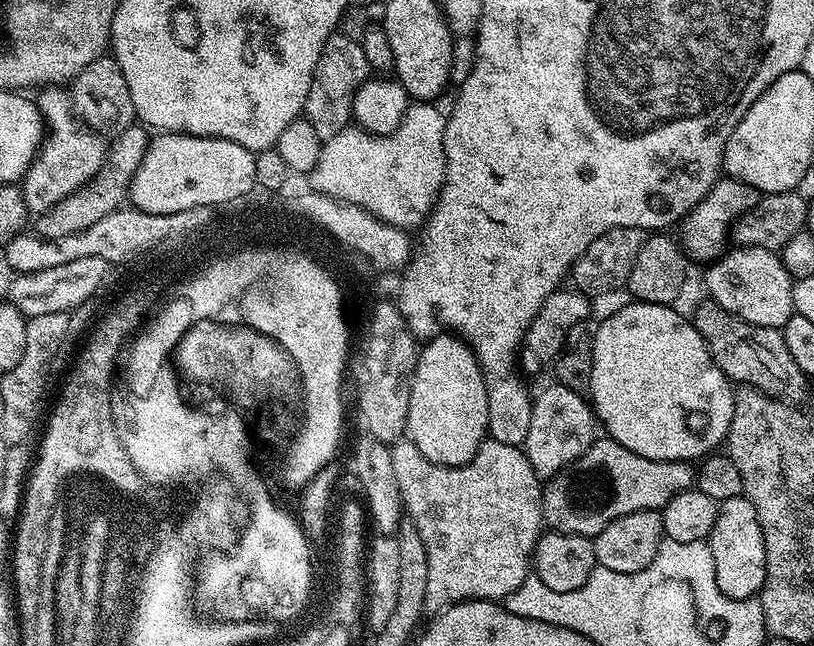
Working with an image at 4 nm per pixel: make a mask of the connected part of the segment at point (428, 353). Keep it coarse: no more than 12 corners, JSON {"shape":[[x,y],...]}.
{"shape":[[455,334],[419,349],[406,436],[460,468],[488,436],[484,371]]}

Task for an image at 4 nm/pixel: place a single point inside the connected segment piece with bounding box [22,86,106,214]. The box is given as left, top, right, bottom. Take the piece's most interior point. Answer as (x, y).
(71, 154)

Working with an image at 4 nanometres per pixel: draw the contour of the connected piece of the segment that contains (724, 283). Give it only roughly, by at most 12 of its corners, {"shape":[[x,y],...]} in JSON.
{"shape":[[736,246],[705,268],[711,303],[763,328],[794,315],[777,253]]}

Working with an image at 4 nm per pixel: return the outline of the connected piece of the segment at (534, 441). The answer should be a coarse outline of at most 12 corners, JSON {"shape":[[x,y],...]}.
{"shape":[[535,393],[522,445],[547,482],[598,436],[583,395]]}

